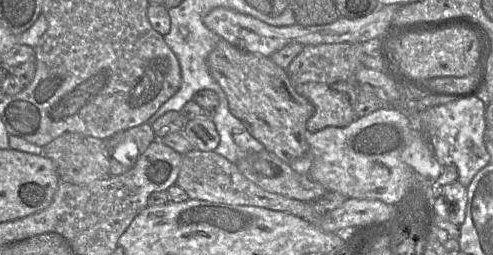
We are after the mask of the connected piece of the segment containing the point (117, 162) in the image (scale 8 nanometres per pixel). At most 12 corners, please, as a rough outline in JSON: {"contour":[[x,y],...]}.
{"contour":[[151,124],[106,140],[111,176],[125,173],[156,139]]}

